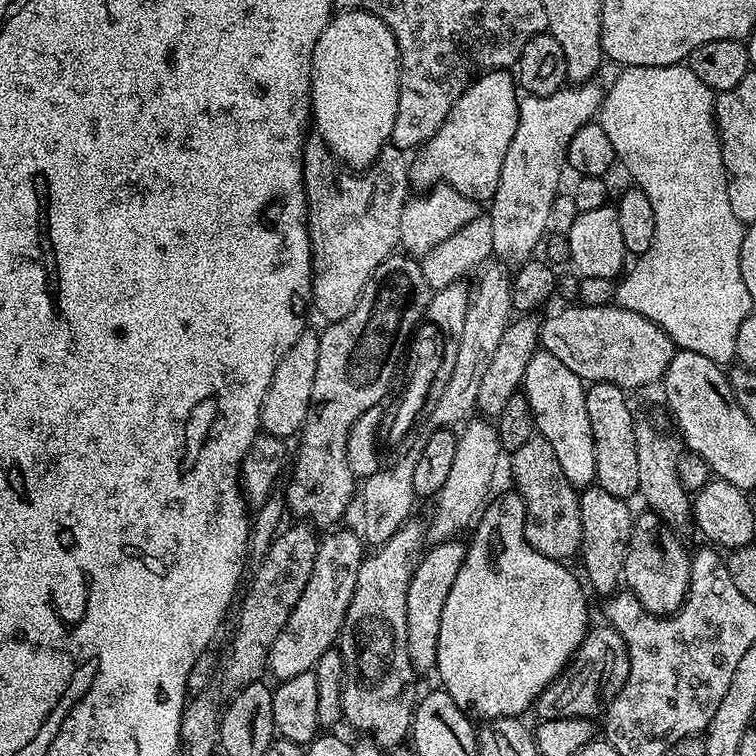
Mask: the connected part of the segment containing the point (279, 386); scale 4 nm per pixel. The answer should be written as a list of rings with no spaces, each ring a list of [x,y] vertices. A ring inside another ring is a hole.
[[[306,330],[300,335],[298,342],[294,342],[294,346],[286,350],[282,362],[278,362],[264,405],[260,408],[260,426],[269,436],[295,437],[303,429],[304,422],[312,410],[314,373],[318,371],[319,345],[319,335],[315,331],[312,333],[312,330]]]

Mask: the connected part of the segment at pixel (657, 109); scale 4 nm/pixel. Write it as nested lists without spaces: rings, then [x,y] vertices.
[[[683,63],[671,64],[670,66],[638,66],[637,68],[625,67],[624,72],[612,85],[607,85],[604,103],[600,105],[598,123],[606,135],[610,137],[610,143],[616,151],[617,161],[626,171],[632,175],[631,183],[641,188],[650,198],[650,206],[654,206],[654,242],[646,254],[635,257],[636,264],[623,273],[622,279],[614,288],[614,300],[619,307],[626,310],[634,310],[634,314],[642,314],[642,318],[650,318],[650,322],[659,324],[660,329],[676,343],[677,349],[702,354],[702,358],[710,358],[718,365],[728,366],[736,360],[734,341],[738,338],[738,330],[746,317],[753,315],[754,302],[750,298],[750,290],[746,290],[746,282],[740,277],[740,247],[744,237],[745,225],[734,214],[734,206],[730,206],[730,194],[728,193],[728,171],[724,169],[722,158],[722,146],[720,145],[720,131],[716,128],[716,96]]]

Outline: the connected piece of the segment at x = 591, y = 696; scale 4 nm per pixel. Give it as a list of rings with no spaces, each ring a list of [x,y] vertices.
[[[589,627],[572,659],[542,690],[534,705],[534,712],[537,712],[540,720],[599,717],[622,690],[622,686],[626,686],[626,678],[630,674],[628,647],[626,642],[622,642],[622,634],[618,634],[618,630],[603,627]]]

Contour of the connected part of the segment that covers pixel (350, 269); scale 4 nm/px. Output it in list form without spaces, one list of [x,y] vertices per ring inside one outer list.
[[[312,134],[304,142],[302,166],[304,167],[304,192],[308,196],[308,237],[312,239],[312,299],[310,304],[315,311],[317,308],[325,316],[325,321],[341,320],[346,318],[346,314],[350,314],[350,310],[354,310],[354,306],[359,302],[360,295],[364,292],[364,287],[370,282],[374,270],[378,270],[378,266],[382,266],[382,262],[386,262],[386,258],[393,255],[401,247],[399,231],[402,212],[410,199],[410,192],[408,192],[408,188],[410,189],[410,160],[405,149],[397,148],[395,144],[389,142],[384,145],[371,167],[357,174],[355,171],[345,170],[341,162],[332,155],[323,138],[317,134]]]

